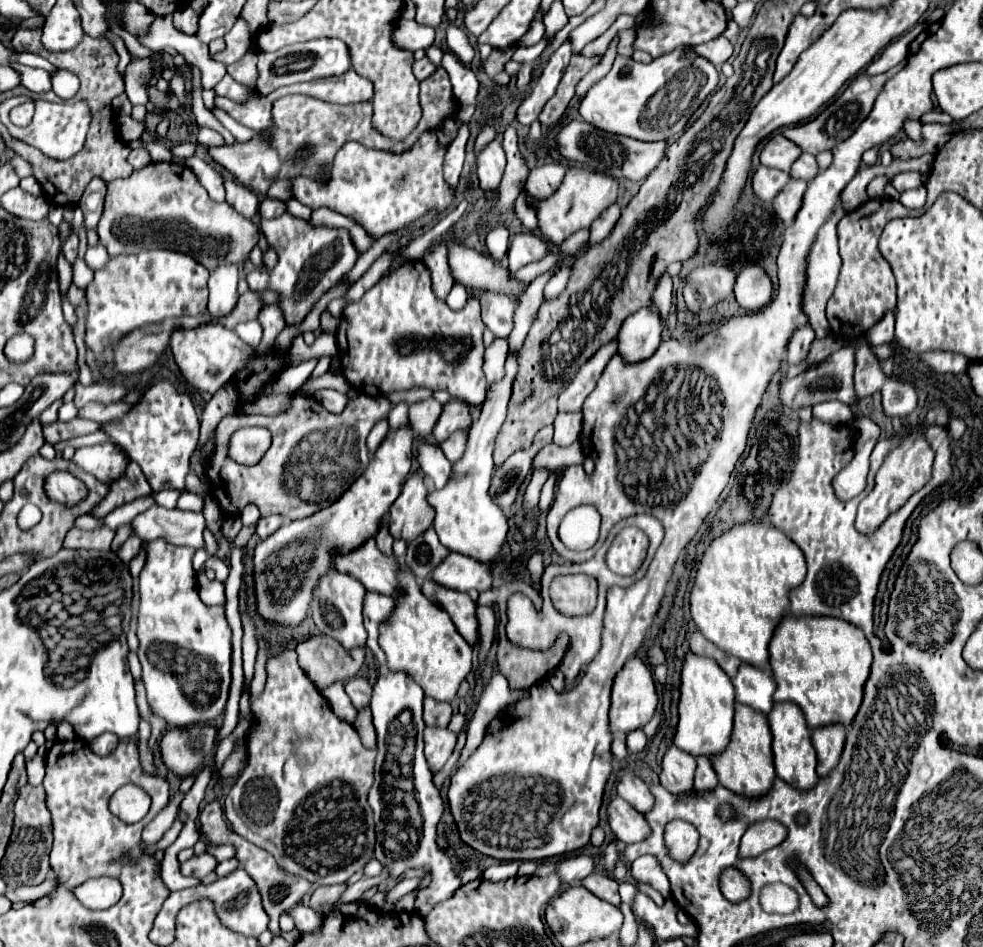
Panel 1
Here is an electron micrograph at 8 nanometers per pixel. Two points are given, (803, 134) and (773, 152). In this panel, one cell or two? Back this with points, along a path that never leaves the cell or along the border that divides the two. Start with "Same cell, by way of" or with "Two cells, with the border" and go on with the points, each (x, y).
Two cells, with the border (780, 131), (781, 134), (784, 134), (784, 137), (798, 145), (803, 152)

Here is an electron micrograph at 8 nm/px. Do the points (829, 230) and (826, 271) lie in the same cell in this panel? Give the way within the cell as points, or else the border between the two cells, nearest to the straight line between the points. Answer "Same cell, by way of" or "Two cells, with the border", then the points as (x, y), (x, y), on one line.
Same cell, by way of (829, 251)

